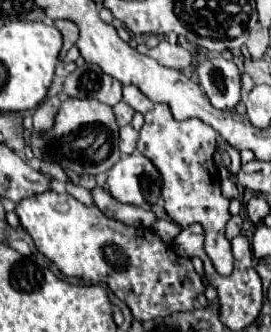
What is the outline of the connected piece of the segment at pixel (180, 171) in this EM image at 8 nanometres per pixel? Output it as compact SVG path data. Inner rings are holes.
M155 104L153 110L145 114L145 124L139 132L137 150L145 154L161 172L165 200L165 210L169 218L179 226L189 226L199 222L205 228L205 252L211 258L215 270L221 276L233 272L233 254L229 240L225 238L225 224L231 218L229 200L221 194L219 170L213 160L217 150L217 132L209 128L203 120L175 120L167 104Z

